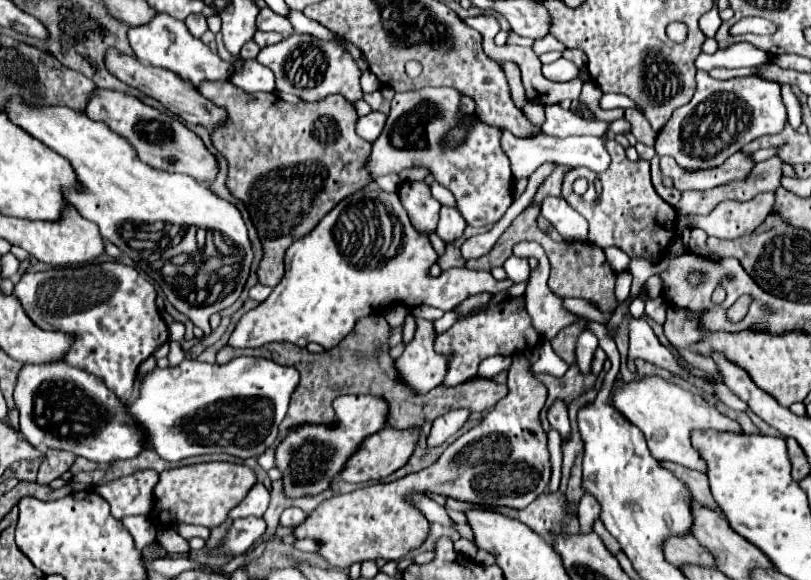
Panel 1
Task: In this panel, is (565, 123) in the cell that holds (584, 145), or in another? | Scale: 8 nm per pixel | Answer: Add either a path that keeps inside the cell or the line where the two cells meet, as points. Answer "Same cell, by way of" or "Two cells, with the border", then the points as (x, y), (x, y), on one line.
Two cells, with the border (542, 131), (545, 134), (548, 134), (549, 136), (559, 138), (580, 135), (593, 135), (600, 137)

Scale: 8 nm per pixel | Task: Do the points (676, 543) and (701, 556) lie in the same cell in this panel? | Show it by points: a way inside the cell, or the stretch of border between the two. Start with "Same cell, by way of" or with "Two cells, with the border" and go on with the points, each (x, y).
Same cell, by way of (688, 550)

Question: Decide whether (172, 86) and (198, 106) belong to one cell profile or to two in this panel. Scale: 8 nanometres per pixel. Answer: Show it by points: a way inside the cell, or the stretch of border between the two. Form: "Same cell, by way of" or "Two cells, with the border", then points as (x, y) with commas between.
Same cell, by way of (186, 94)

